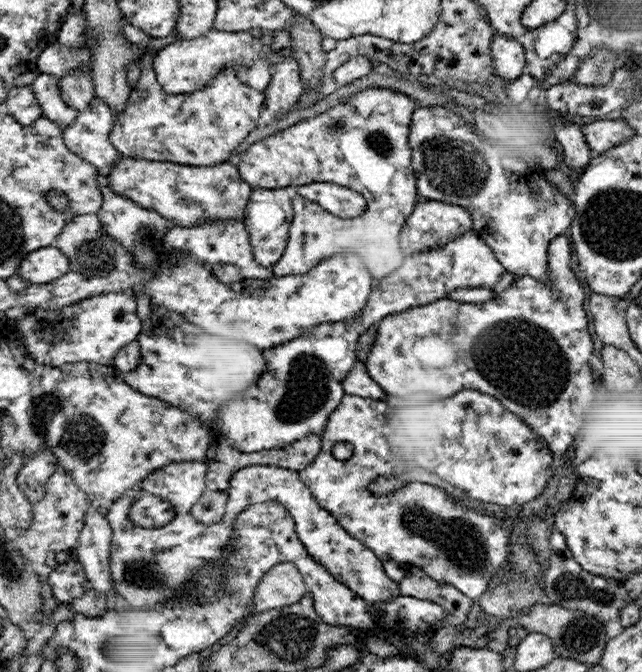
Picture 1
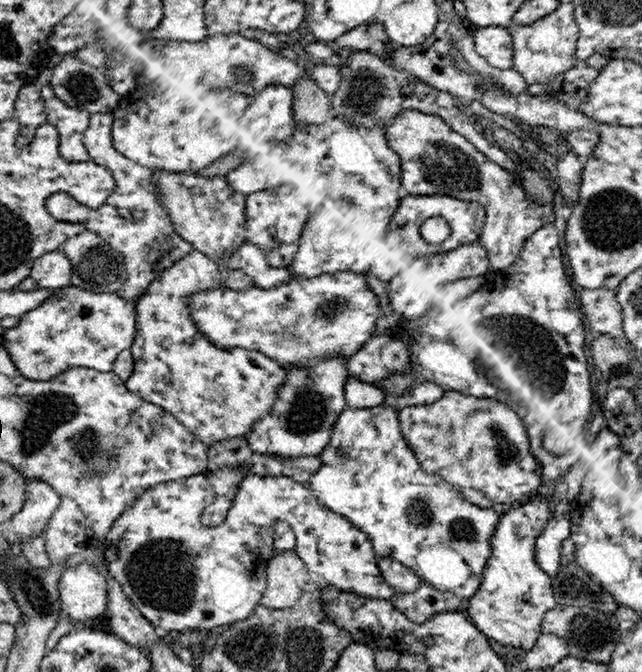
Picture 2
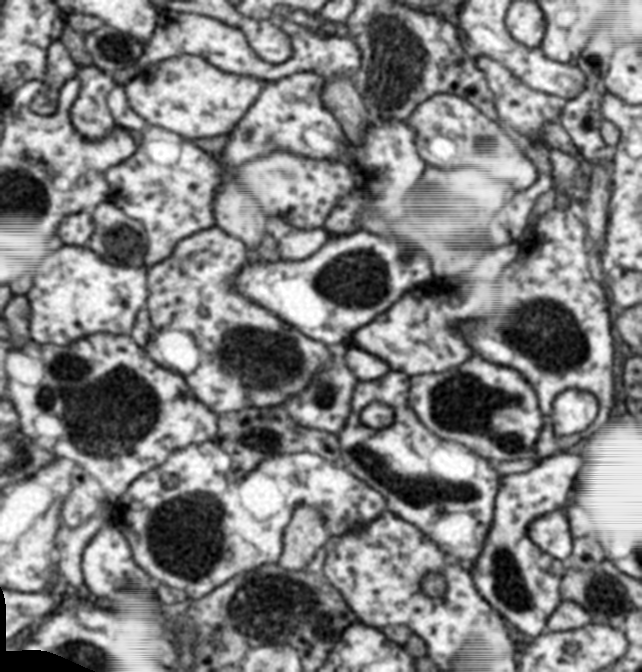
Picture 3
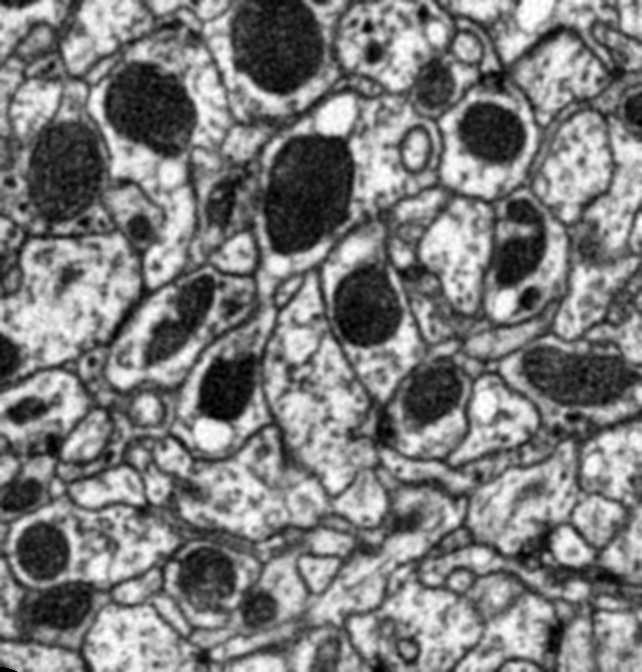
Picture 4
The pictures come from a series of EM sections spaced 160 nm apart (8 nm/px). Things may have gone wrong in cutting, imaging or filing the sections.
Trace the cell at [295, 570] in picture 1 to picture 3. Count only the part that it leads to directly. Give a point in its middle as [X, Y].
[307, 534]

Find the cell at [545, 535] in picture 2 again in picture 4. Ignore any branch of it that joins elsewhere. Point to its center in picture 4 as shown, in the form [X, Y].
[84, 444]

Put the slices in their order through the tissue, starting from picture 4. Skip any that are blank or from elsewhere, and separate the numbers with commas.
4, 3, 2, 1

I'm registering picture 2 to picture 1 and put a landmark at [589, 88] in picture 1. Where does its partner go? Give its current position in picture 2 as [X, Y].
[584, 84]

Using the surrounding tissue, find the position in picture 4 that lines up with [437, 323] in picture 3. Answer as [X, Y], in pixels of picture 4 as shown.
[313, 380]

